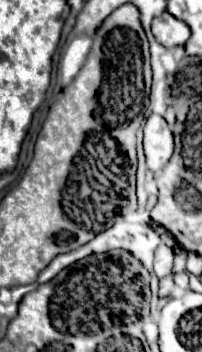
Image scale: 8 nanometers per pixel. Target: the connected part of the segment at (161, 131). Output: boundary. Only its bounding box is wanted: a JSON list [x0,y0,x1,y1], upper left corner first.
[143,114,173,172]

